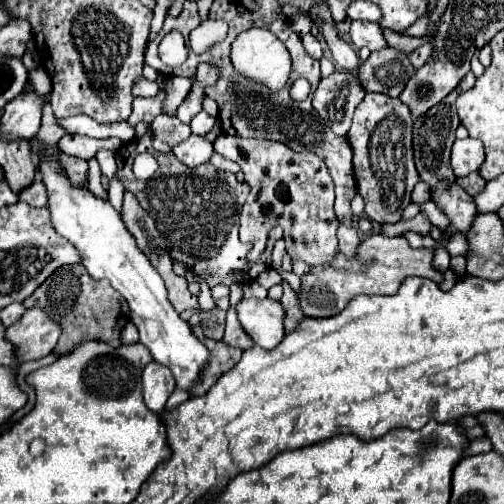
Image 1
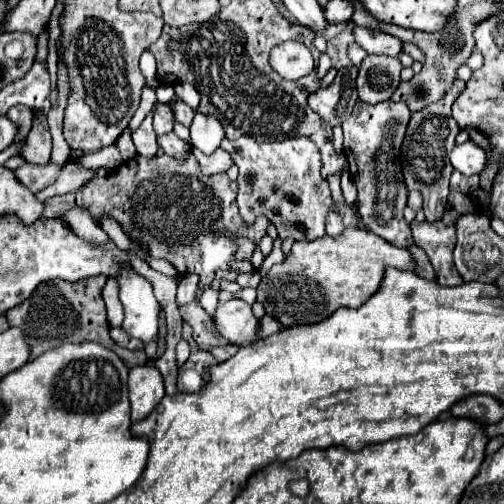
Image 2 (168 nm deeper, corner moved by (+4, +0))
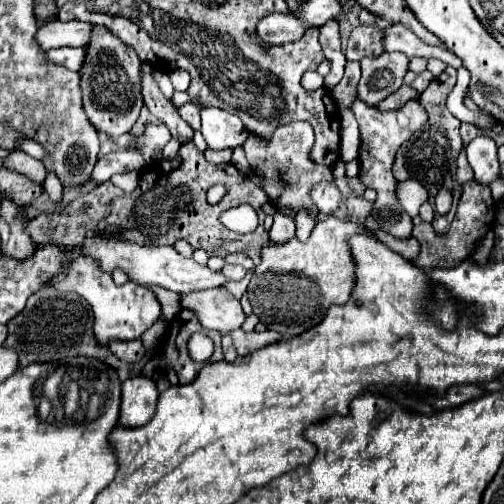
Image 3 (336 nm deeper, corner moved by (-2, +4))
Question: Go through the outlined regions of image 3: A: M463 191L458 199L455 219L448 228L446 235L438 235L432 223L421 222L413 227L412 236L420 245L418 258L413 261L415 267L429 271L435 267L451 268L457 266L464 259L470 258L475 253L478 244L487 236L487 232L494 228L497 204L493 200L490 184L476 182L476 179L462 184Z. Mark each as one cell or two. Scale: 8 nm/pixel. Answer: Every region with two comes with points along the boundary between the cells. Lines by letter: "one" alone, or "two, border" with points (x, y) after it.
A: one

